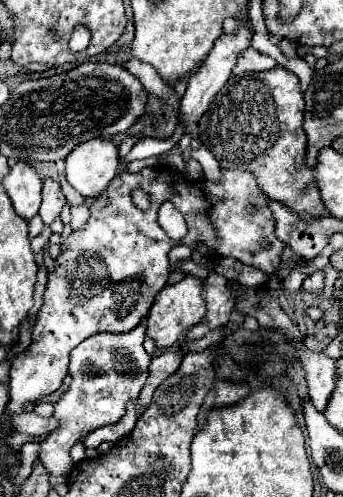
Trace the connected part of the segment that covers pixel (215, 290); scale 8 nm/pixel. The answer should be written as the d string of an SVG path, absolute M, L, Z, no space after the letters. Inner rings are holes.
M211 272L205 282L203 282L203 298L207 304L207 314L201 320L201 326L193 326L193 330L189 332L189 338L185 340L195 340L205 336L209 330L215 330L223 324L227 324L235 298L231 294L231 290L227 288L227 278L221 274Z

